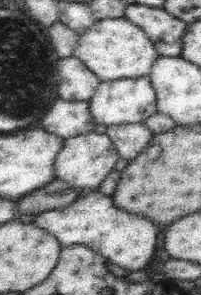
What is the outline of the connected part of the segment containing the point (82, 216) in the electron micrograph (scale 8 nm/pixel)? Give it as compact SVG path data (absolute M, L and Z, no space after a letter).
M98 190L78 197L76 202L72 202L64 210L48 210L36 214L33 225L53 234L59 240L61 248L76 244L89 246L110 263L118 264L126 271L144 270L147 266L152 266L152 260L156 258L156 244L160 243L162 237L162 232L158 234L158 224L126 214L124 209L114 205L111 196Z

